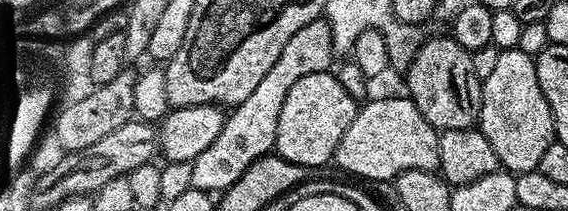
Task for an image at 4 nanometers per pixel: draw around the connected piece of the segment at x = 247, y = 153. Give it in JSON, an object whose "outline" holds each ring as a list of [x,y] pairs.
{"outline":[[[320,18],[309,22],[309,26],[301,26],[293,38],[289,38],[285,50],[281,50],[277,62],[266,72],[265,78],[261,78],[253,94],[245,98],[245,102],[234,105],[226,113],[221,134],[213,138],[211,145],[206,150],[201,150],[197,158],[191,161],[193,166],[193,182],[191,186],[202,192],[222,194],[226,188],[233,186],[257,158],[268,155],[275,147],[275,135],[277,134],[277,118],[281,118],[281,106],[285,103],[285,94],[289,94],[290,88],[295,85],[305,74],[317,74],[326,72],[332,67],[331,59],[336,59],[333,34],[326,19]]]}

